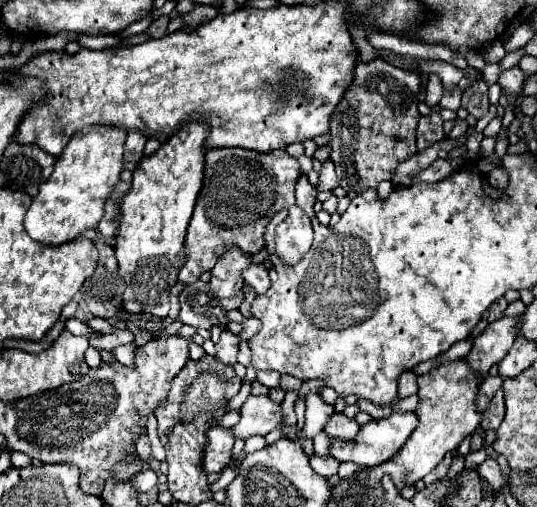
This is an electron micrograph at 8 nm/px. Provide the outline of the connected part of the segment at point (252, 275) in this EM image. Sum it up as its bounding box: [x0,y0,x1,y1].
[244,264,270,294]

